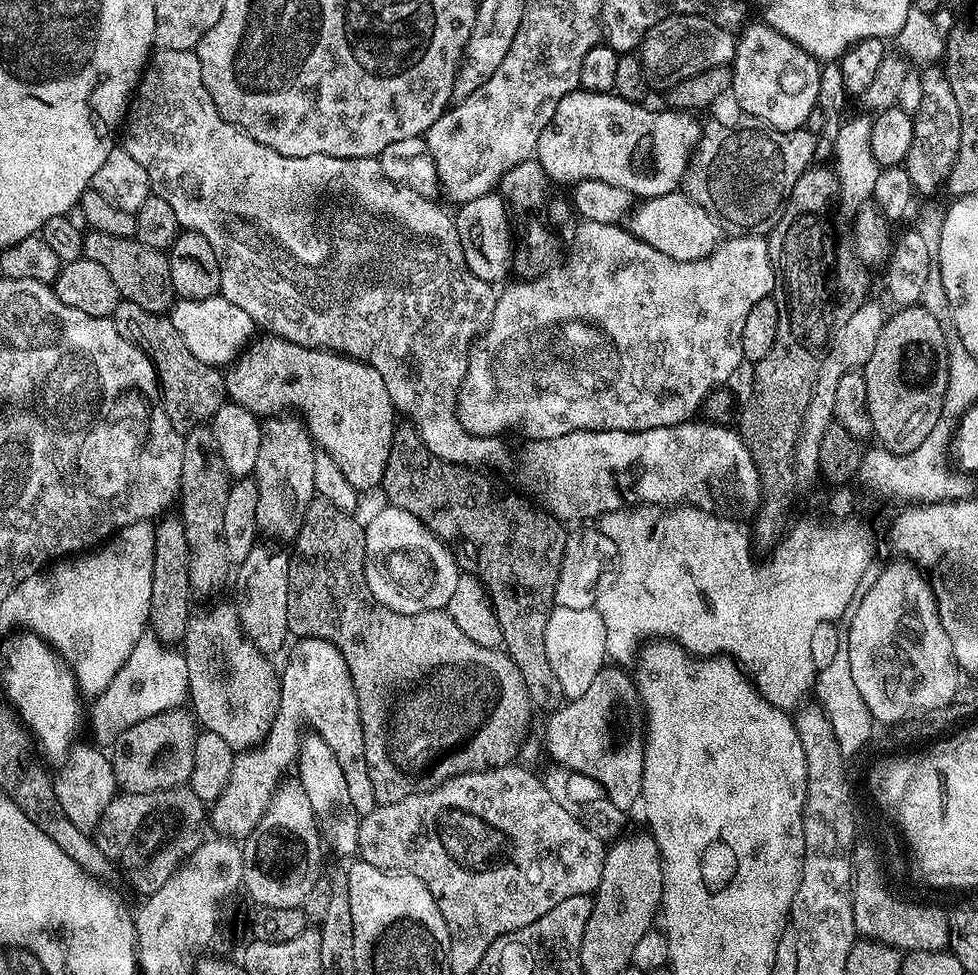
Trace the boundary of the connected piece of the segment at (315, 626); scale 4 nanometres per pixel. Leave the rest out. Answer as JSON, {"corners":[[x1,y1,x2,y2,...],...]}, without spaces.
{"corners":[[313,498,304,512,304,521,298,530,296,539,291,545,288,562,288,631,293,637,317,636,320,640,328,640,342,654,346,666,350,670,352,685,358,698,358,710,362,722,362,738,364,739,364,762,368,767,370,786,374,788,374,798,377,805,398,802,407,796,432,792,441,788,448,780,455,776,470,774,471,772,485,772,488,768,501,768,504,764,513,763,517,758,516,751,528,732,528,723,532,720,534,709,532,699,526,694,526,682,522,682,522,674,518,674,518,666,508,657,508,653,500,648,478,646,478,642,470,642,458,626,449,618,447,611,419,612,418,614,402,614,389,608,382,608,369,602,363,595,356,593,352,585,352,576,348,573,348,564,344,561,344,548,340,544,332,545,332,536,339,532,348,532,352,528,352,516,347,511,334,507,329,501]]}

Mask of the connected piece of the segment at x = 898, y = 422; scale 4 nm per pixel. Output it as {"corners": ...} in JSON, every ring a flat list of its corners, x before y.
{"corners":[[925,306,900,308,889,315,878,334,878,342,870,354,870,362,862,370,866,378,866,402,868,403,868,421,872,424,872,436,875,443,885,453,893,457,905,456,907,452,918,450,926,434,940,420,940,409,944,407,944,395,948,385,948,357,950,347,944,337,944,328,940,320]]}

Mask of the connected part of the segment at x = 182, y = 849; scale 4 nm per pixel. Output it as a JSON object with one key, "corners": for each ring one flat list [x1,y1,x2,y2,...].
{"corners":[[188,786,163,788,157,792,124,792,113,796,104,808,94,832,94,839,98,850,102,850,109,862,113,865,121,864,130,875,136,876,144,894,151,894,158,891,162,882,166,882,166,878,176,870,182,858,201,844,200,822,203,818,205,821,205,807]]}

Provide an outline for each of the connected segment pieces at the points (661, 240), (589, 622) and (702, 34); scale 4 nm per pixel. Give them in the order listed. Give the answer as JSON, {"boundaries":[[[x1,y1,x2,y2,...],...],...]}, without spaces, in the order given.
{"boundaries":[[[683,191,654,196,643,201,644,204,635,209,630,218,630,231,654,250,662,250,662,254,670,254,678,262,694,262,704,260,722,243,722,226,709,212,702,210]],[[567,606,553,607,546,618,544,642,546,658,550,658,550,670,554,670,554,678,558,678,568,700,581,696,590,682,594,682,601,668,605,667,608,656,606,626,595,607,586,610,569,610]],[[668,14,662,22,658,22,638,45,640,66,644,71,644,83,649,89,667,90,678,86,678,82,686,82,686,78,694,78,694,74,702,74,702,70,710,70,710,66,731,65,736,56,737,37,731,31,720,28,704,14]]]}

